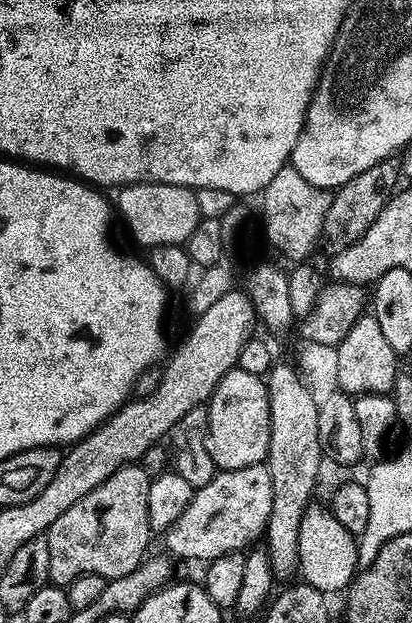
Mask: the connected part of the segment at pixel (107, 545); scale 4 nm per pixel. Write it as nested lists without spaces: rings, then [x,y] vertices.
[[[142,464],[121,467],[101,487],[89,491],[65,515],[60,515],[57,523],[48,527],[45,534],[49,543],[49,581],[52,585],[66,587],[71,581],[85,573],[101,575],[108,581],[121,575],[129,575],[148,556],[147,548],[151,545],[153,530],[149,523],[149,487],[151,476],[146,473]]]

